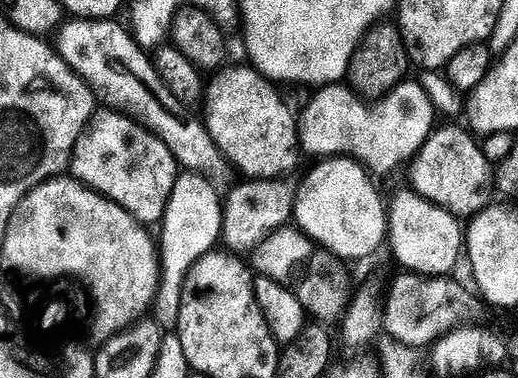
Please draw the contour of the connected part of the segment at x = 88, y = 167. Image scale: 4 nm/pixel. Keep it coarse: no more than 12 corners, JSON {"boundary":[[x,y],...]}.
{"boundary":[[95,112],[69,172],[143,225],[166,214],[174,153],[123,113]]}

